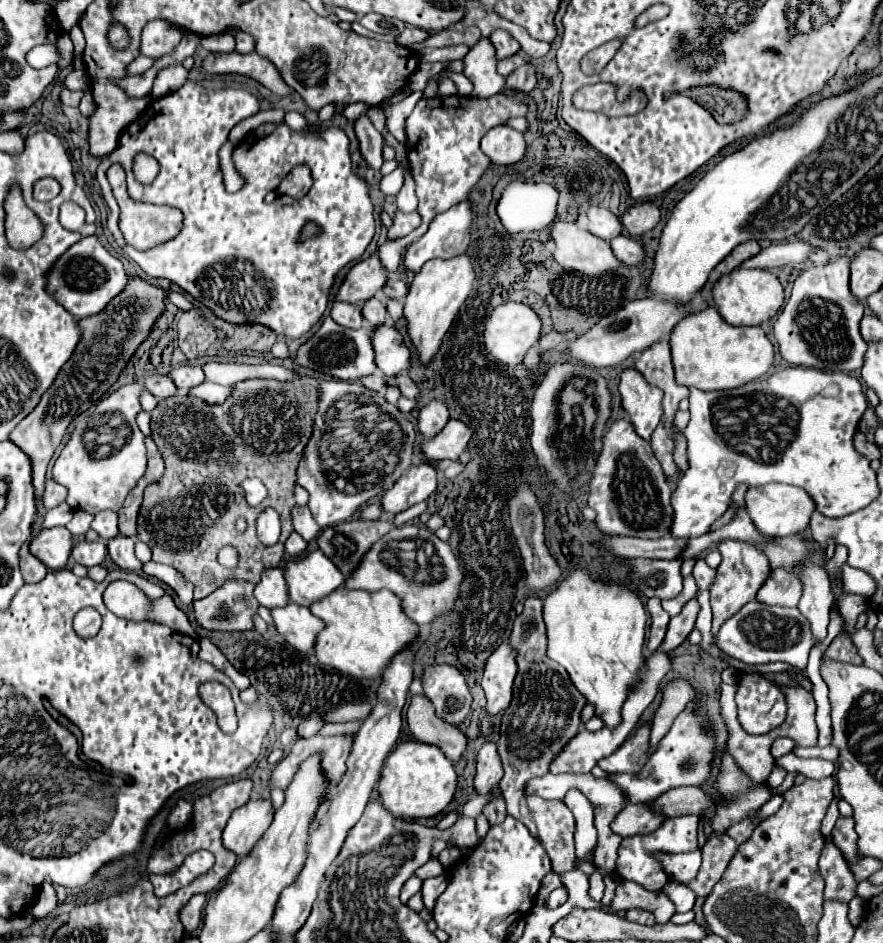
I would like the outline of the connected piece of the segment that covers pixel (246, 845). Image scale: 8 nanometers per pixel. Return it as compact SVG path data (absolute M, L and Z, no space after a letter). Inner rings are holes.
M251 800L231 814L221 840L223 840L225 848L241 860L253 850L257 840L269 828L271 820L273 820L271 802L269 800Z

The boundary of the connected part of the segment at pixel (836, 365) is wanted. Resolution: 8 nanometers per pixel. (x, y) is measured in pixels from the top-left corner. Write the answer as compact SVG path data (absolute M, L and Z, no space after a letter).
M835 256L823 266L807 268L793 282L791 298L775 320L775 338L783 360L817 370L855 372L861 368L867 344L859 334L863 304L849 292L849 258Z

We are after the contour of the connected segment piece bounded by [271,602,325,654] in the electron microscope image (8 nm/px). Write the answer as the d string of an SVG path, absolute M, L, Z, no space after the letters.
M293 602L285 608L273 608L271 612L277 632L287 642L303 654L313 654L313 642L317 640L321 628L325 628L325 622L313 616L309 608Z

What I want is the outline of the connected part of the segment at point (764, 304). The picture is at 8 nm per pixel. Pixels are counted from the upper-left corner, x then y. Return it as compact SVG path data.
M737 268L733 274L721 276L713 286L713 298L717 304L719 314L727 320L731 326L761 326L763 322L771 320L779 308L783 306L783 286L775 272L771 270L747 270Z

